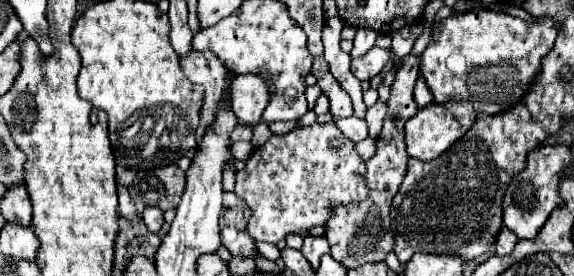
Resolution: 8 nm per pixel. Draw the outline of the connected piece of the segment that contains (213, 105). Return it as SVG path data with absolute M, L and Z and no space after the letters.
M190 52L186 58L180 60L180 64L188 80L204 86L204 104L196 132L196 146L198 146L204 132L214 124L216 112L222 104L222 96L228 90L226 68L218 58L214 58L212 52Z

